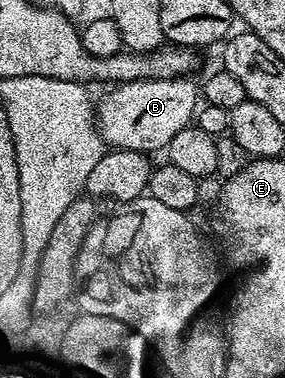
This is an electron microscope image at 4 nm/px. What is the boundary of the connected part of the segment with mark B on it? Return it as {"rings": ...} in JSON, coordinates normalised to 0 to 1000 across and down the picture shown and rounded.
{"rings":[[[663,201],[628,206],[498,206],[477,217],[428,217],[400,225],[386,249],[368,249],[333,280],[333,320],[372,389],[418,397],[488,397],[498,402],[575,399],[614,370],[625,349],[642,349],[681,320],[677,299],[698,270],[698,228]]]}

